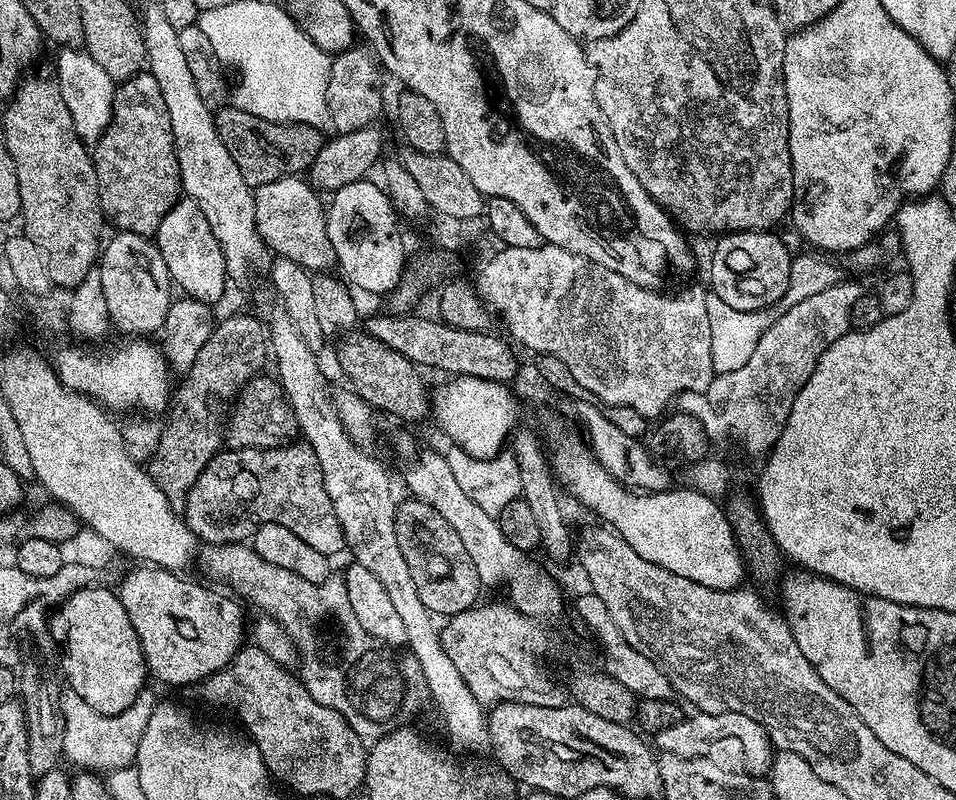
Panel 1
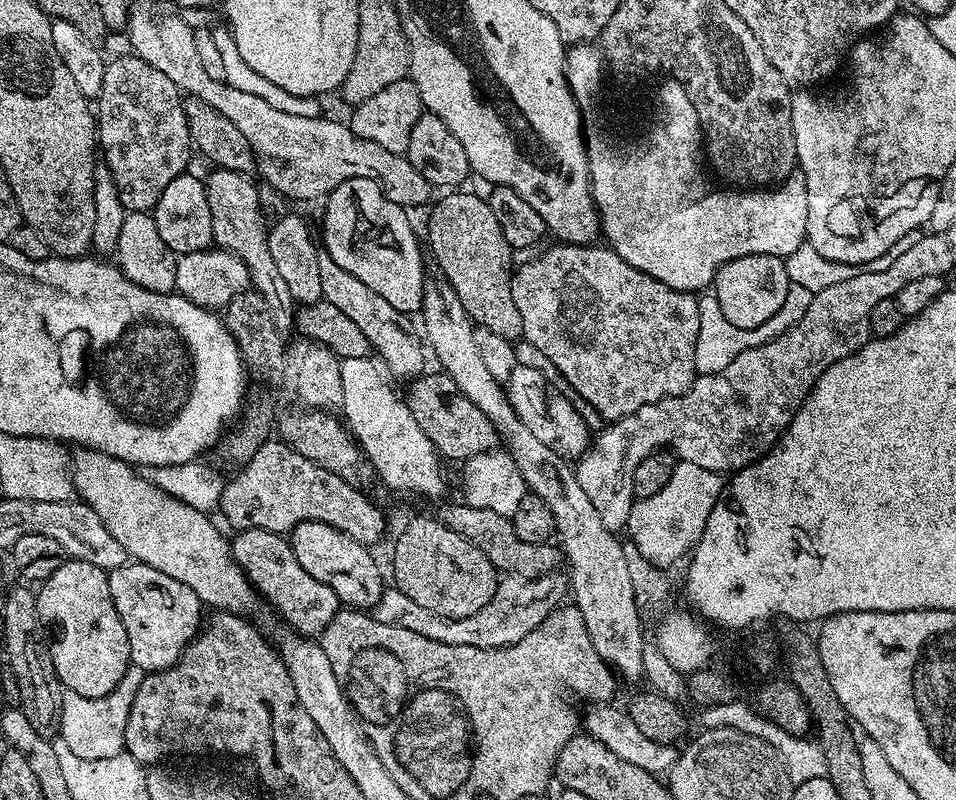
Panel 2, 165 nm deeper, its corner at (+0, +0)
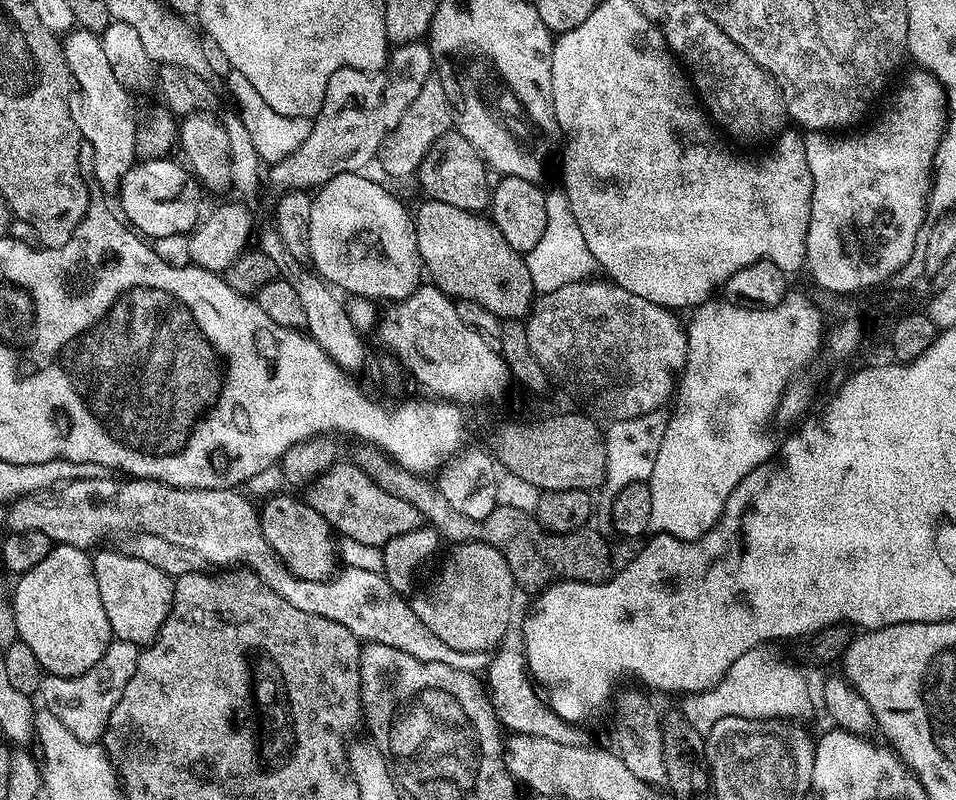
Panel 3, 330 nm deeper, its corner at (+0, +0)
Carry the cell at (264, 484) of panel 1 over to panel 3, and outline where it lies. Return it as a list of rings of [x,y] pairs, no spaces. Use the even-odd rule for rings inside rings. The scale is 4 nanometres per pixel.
[[[351,462],[332,463],[307,485],[306,491],[308,504],[315,512],[322,514],[322,518],[326,518],[333,530],[345,540],[364,542],[366,546],[383,548],[390,538],[398,538],[398,534],[410,534],[410,530],[422,524],[418,510],[414,510],[410,502],[394,498],[394,494],[386,494],[378,482],[371,480],[357,464]]]

